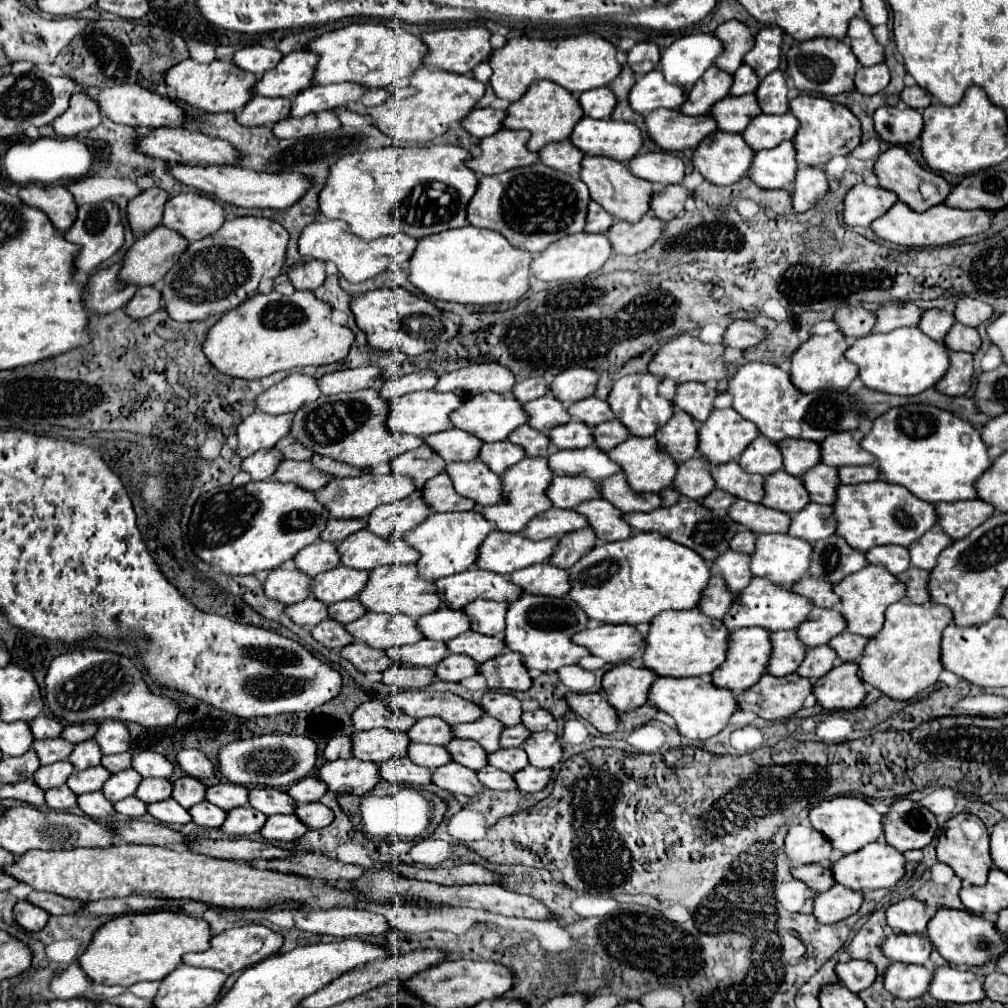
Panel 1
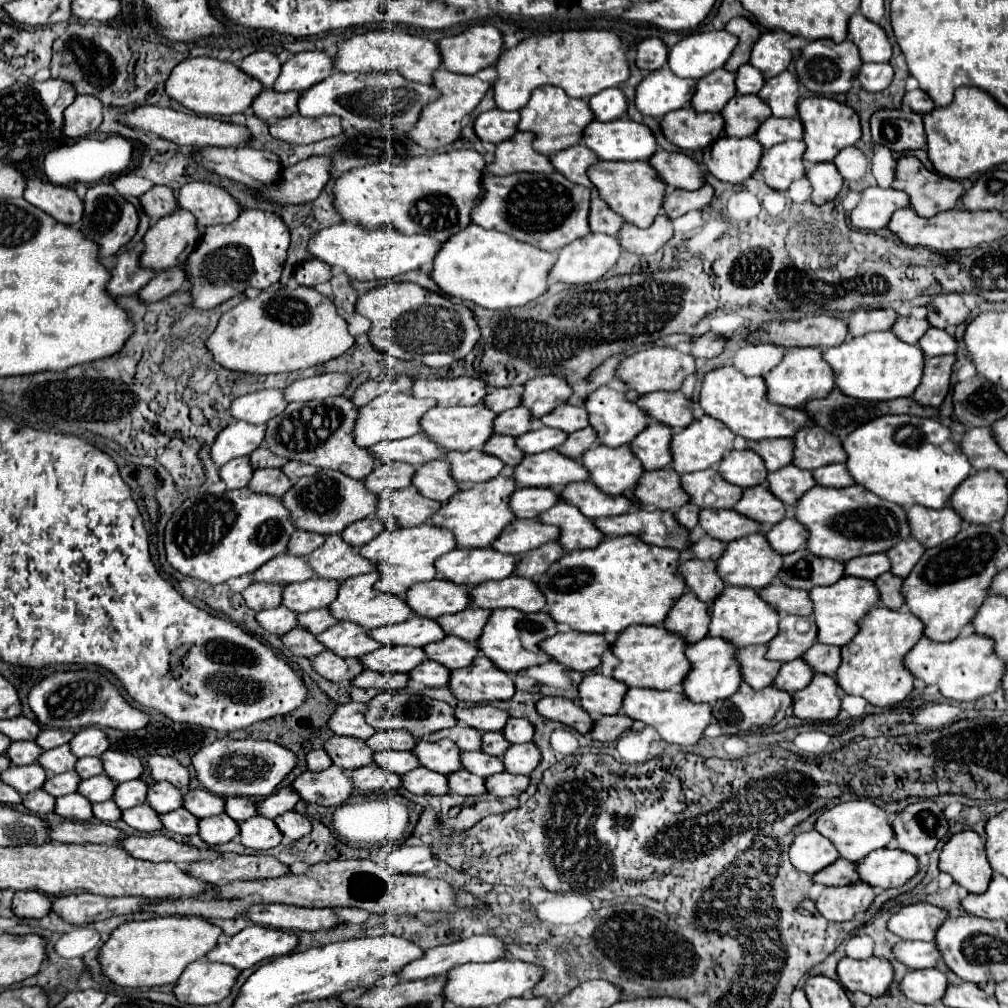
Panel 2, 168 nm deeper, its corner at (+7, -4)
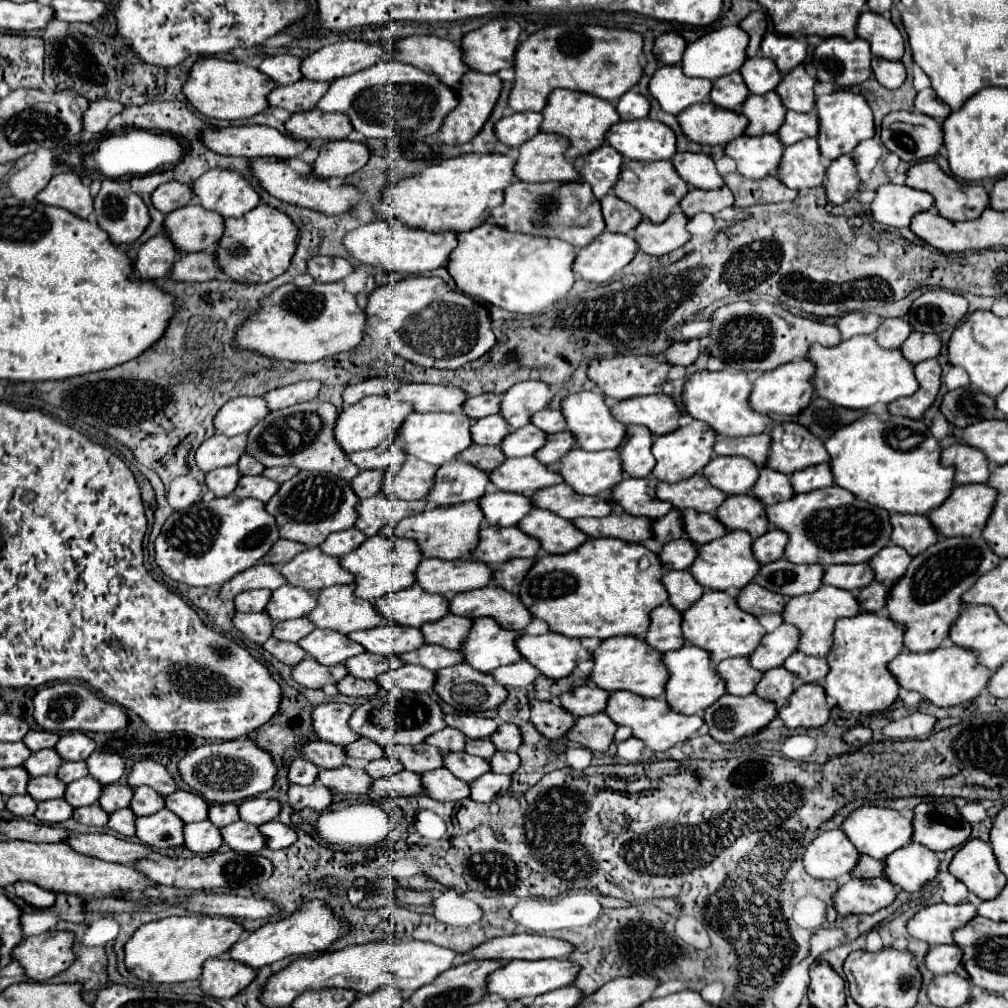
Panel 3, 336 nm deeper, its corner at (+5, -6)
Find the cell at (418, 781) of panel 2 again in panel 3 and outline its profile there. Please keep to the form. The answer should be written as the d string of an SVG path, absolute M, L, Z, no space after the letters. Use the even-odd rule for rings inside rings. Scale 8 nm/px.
M402 770L398 774L392 774L388 778L372 780L370 784L370 796L372 798L396 798L396 796L420 796L424 794L420 774Z

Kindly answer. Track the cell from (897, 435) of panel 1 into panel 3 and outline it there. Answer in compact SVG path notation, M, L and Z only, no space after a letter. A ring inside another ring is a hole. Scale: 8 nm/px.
M866 412L856 422L838 428L826 442L830 454L830 468L834 474L834 482L840 488L846 488L858 500L866 500L878 508L888 512L906 512L906 514L928 514L938 508L954 488L954 468L946 468L940 464L940 444L930 434L924 422L916 422L902 416L892 414L874 414Z

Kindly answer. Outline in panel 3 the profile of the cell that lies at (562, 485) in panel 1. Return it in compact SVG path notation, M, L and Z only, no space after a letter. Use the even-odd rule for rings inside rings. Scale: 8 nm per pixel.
M512 492L486 494L478 504L490 526L516 526L532 510L528 496Z

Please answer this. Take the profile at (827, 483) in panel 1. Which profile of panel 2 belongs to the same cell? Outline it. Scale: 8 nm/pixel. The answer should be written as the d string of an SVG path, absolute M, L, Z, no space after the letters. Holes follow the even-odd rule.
M792 464L784 466L778 472L768 474L768 488L788 506L794 506L812 486L816 486L812 472L800 470L798 466Z

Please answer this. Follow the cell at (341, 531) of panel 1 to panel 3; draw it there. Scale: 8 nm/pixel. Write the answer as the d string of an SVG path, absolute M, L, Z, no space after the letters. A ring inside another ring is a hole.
M280 538L276 544L274 544L274 548L270 548L270 552L262 558L262 562L266 562L266 564L278 564L278 566L282 566L282 564L286 564L288 560L292 560L292 556L296 556L298 552L302 552L306 546L304 544L298 544L298 542L290 542L290 540L284 540L284 538Z

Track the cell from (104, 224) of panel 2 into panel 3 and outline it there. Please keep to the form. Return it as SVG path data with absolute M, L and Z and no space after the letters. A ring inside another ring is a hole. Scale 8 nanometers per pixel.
M106 178L102 182L100 192L94 198L94 218L96 222L110 234L110 240L114 244L132 244L150 224L150 214L148 206L144 200L130 190L128 180L110 180Z

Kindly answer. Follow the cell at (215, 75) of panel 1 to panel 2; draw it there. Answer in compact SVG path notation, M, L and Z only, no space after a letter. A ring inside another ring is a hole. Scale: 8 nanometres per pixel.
M204 56L182 60L172 70L166 82L166 94L172 100L180 102L182 106L202 116L232 116L244 112L260 92L262 92L262 84L256 78L244 74L240 68L232 66L230 62L204 58Z

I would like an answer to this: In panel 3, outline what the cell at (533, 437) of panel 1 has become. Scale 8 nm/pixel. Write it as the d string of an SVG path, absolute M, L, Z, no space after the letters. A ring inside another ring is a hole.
M472 444L470 448L466 448L466 452L462 452L462 456L458 456L458 460L466 462L466 464L478 464L478 468L482 468L484 472L492 472L494 468L498 468L502 464L504 454L498 446Z

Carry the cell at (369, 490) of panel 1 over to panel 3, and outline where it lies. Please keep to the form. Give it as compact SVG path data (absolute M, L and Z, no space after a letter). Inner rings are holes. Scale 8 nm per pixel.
M298 472L284 482L278 492L268 500L266 512L270 512L278 524L280 538L300 542L306 546L320 546L328 534L348 530L354 526L358 496L350 488L350 482L326 474L326 472Z

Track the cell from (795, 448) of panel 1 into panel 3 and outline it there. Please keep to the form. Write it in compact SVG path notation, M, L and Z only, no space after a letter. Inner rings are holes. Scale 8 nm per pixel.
M768 434L760 436L742 436L742 438L720 438L714 444L714 454L718 456L744 456L762 466L768 458Z

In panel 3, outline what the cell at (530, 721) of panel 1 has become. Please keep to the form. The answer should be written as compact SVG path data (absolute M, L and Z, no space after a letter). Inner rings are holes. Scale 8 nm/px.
M500 724L496 728L496 732L490 736L490 742L494 742L496 750L516 752L518 746L522 744L522 736L520 736L518 726L514 726L514 724Z

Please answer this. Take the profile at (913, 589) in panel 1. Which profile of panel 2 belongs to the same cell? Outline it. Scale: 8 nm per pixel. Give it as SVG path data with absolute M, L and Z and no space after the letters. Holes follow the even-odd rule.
M886 572L886 574L878 576L874 582L880 590L880 602L886 608L902 608L904 606L904 596L902 596L902 582L904 580Z

